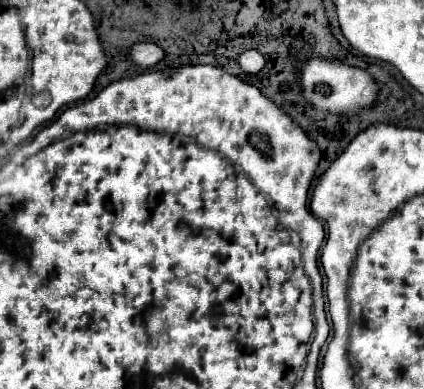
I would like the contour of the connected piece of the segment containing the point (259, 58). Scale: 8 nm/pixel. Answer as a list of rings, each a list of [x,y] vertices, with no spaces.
[[[246,50],[244,54],[240,54],[238,62],[240,62],[240,68],[242,68],[244,72],[256,74],[256,72],[260,72],[260,70],[264,68],[266,58],[264,58],[258,50]]]

